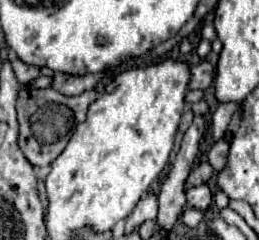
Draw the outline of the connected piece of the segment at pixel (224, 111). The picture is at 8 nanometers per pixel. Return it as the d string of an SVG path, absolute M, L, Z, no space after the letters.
M221 103L219 107L217 107L217 111L213 113L213 139L219 139L219 137L223 137L225 135L225 131L227 131L227 125L229 125L229 121L231 121L231 117L233 117L233 113L237 113L237 111L241 111L241 105L239 103Z

